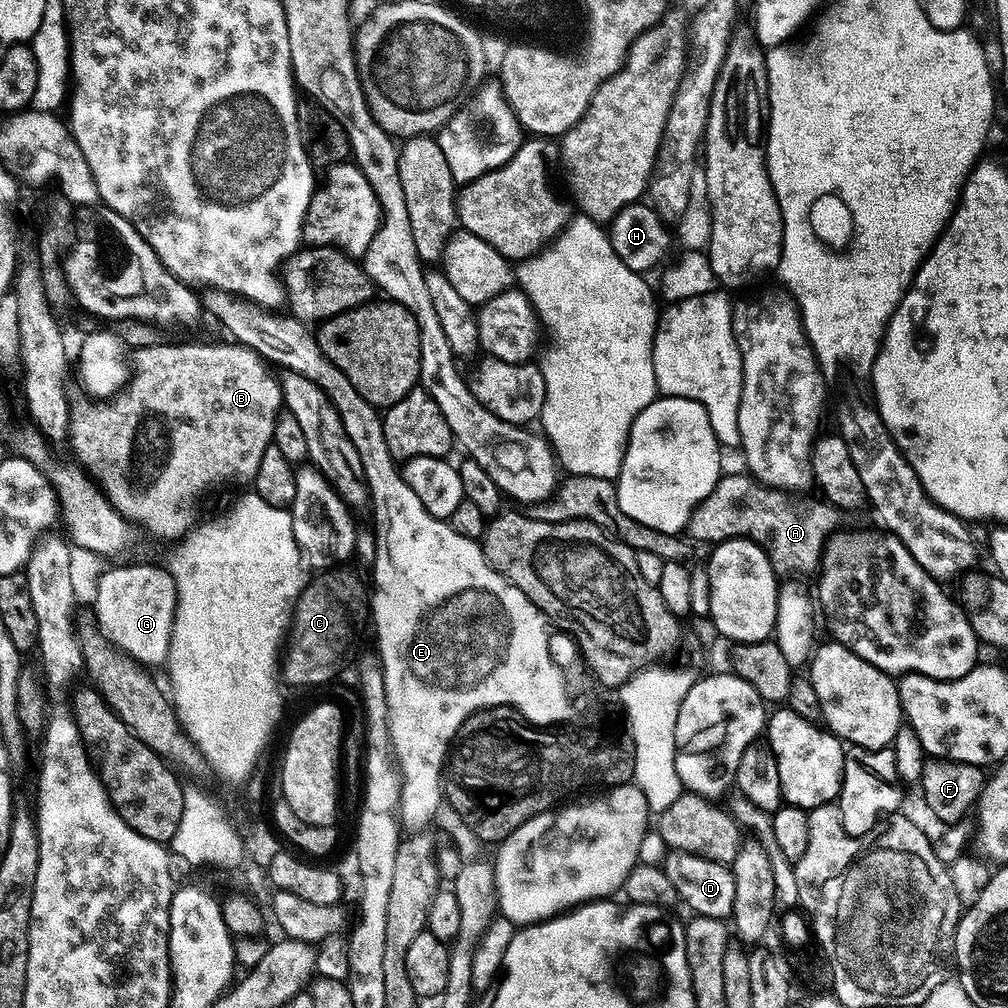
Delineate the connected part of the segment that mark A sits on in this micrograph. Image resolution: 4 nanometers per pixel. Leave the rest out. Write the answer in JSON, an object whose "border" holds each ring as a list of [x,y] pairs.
{"border":[[[751,474],[743,475],[721,475],[714,490],[690,514],[687,535],[707,546],[718,545],[723,540],[753,540],[770,558],[777,577],[800,578],[796,576],[808,576],[811,572],[813,575],[819,569],[829,536],[841,527],[841,509],[823,498],[799,504],[791,491],[762,484]]]}

